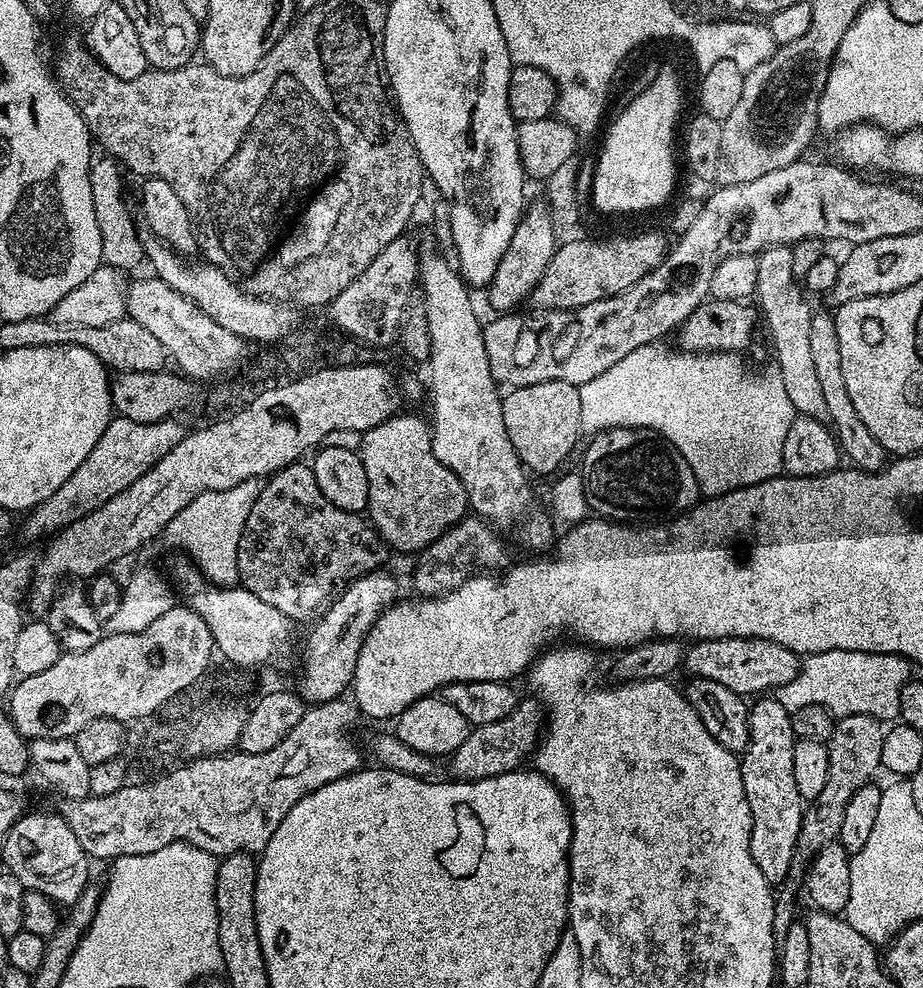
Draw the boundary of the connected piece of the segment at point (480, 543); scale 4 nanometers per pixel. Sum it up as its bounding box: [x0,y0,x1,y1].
[412,514,505,598]

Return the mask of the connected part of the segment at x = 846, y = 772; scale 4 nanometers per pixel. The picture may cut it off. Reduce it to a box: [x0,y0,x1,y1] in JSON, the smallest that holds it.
[774,712,886,937]

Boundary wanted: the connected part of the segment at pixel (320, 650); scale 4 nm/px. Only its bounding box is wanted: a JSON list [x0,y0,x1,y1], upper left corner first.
[298,571,398,706]

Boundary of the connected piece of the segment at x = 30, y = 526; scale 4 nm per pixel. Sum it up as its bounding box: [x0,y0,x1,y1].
[25,416,186,536]

